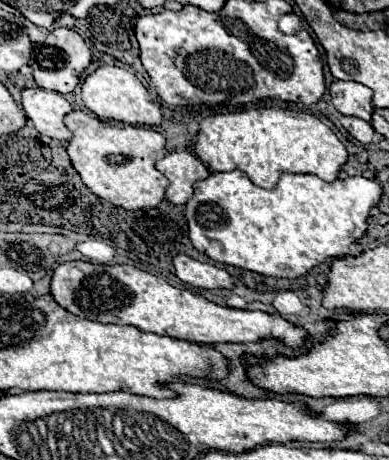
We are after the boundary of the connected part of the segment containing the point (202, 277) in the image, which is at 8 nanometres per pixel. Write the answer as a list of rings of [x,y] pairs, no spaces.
[[[177,254],[173,260],[173,266],[175,266],[177,278],[195,286],[195,288],[233,290],[233,286],[235,286],[235,278],[229,276],[223,268],[197,262],[185,254]]]

